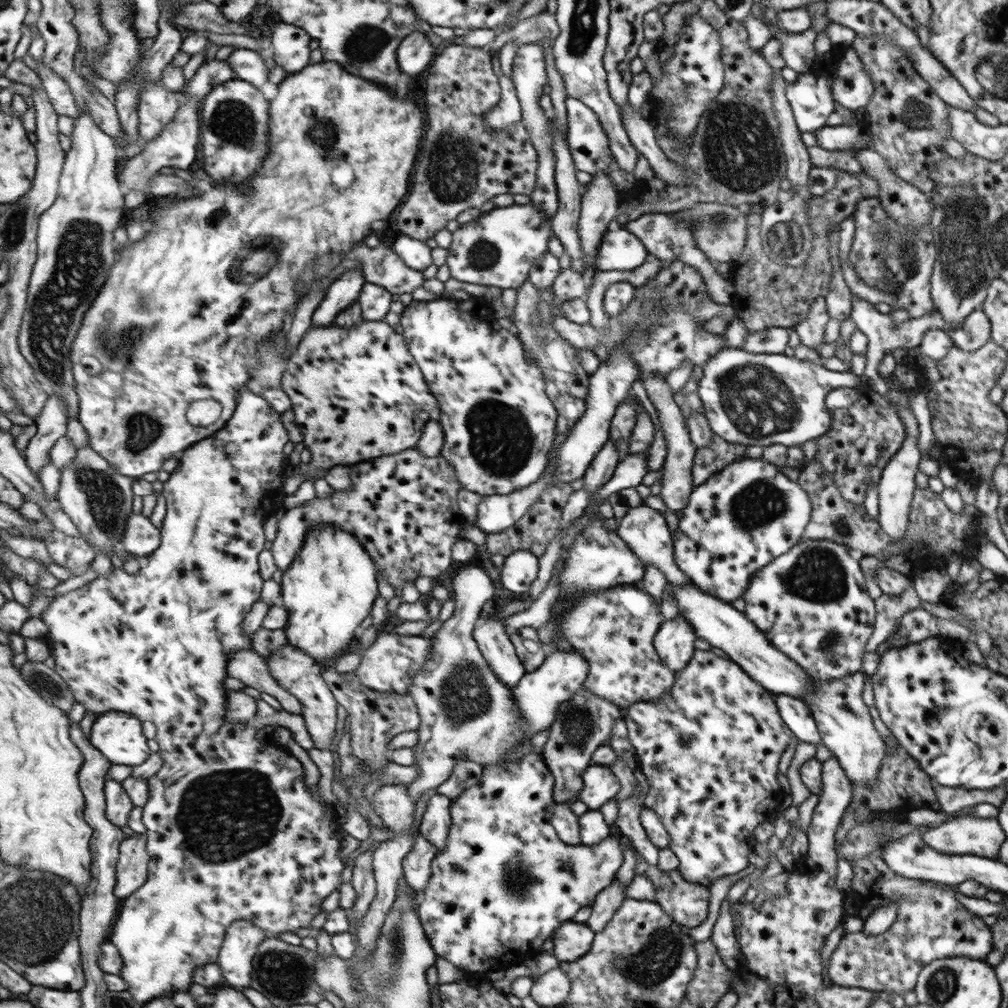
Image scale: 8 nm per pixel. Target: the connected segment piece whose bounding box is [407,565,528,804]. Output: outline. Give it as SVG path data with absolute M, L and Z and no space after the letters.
M472 567L466 572L468 576L457 572L453 578L454 614L430 638L432 652L408 688L420 715L419 740L413 747L418 775L407 787L414 804L423 793L449 778L458 759L470 759L483 767L520 762L520 758L508 760L507 751L514 743L528 739L528 724L520 716L513 688L496 676L474 637L482 606L494 596L494 585L482 568Z

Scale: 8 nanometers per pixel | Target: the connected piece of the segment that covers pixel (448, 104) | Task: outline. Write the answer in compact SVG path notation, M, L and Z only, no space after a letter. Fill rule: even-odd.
M448 46L437 50L429 65L426 98L428 130L424 134L424 148L420 148L420 164L416 164L416 176L408 198L400 205L397 226L410 238L426 241L446 228L447 222L456 219L467 208L480 208L483 203L498 194L526 194L535 190L538 153L532 146L530 133L521 123L509 133L493 134L483 124L483 116L500 100L500 85L494 76L490 56L485 48L474 46Z

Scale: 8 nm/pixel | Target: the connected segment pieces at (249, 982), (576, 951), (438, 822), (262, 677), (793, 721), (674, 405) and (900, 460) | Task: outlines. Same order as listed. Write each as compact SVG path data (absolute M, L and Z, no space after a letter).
M240 919L230 927L219 959L228 986L242 991L253 987L255 957L269 938L268 931L252 919Z
M570 920L552 936L554 950L551 952L560 962L575 962L594 947L596 933L591 925Z
M440 793L434 794L427 802L418 827L418 833L422 834L422 838L426 838L438 848L437 854L447 846L448 832L451 828L451 804L450 797Z
M254 649L240 650L230 654L230 676L238 678L246 684L274 696L287 711L303 714L304 703L299 696L288 691L286 687L272 673L268 660Z
M778 694L780 716L795 734L799 742L816 744L822 743L818 721L814 717L811 707L805 702L788 694Z
M654 374L650 378L644 376L642 381L648 397L656 408L660 427L662 427L664 437L666 437L666 447L668 447L668 455L666 456L666 461L664 461L664 473L661 479L662 491L659 497L668 509L674 511L680 517L683 514L683 509L687 507L691 493L694 490L694 478L691 476L691 468L694 465L698 450L691 440L690 430L687 428L687 422L685 421L679 399L670 390L670 386L666 384L666 374Z
M896 405L896 408L900 408L899 412L903 418L904 425L907 426L907 440L900 447L898 454L889 462L887 467L884 469L883 475L879 480L878 491L879 491L879 505L880 510L877 517L877 522L881 525L881 528L893 538L903 538L908 525L908 513L910 513L910 504L913 500L913 493L916 488L915 475L919 470L919 461L921 459L920 448L918 447L918 421L914 417L912 410L908 407L900 407Z

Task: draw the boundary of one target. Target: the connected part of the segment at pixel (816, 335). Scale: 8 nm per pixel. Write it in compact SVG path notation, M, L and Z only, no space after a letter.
M816 299L807 318L795 326L800 342L810 349L820 348L824 344L824 328L828 320L830 315L826 312L825 299Z

